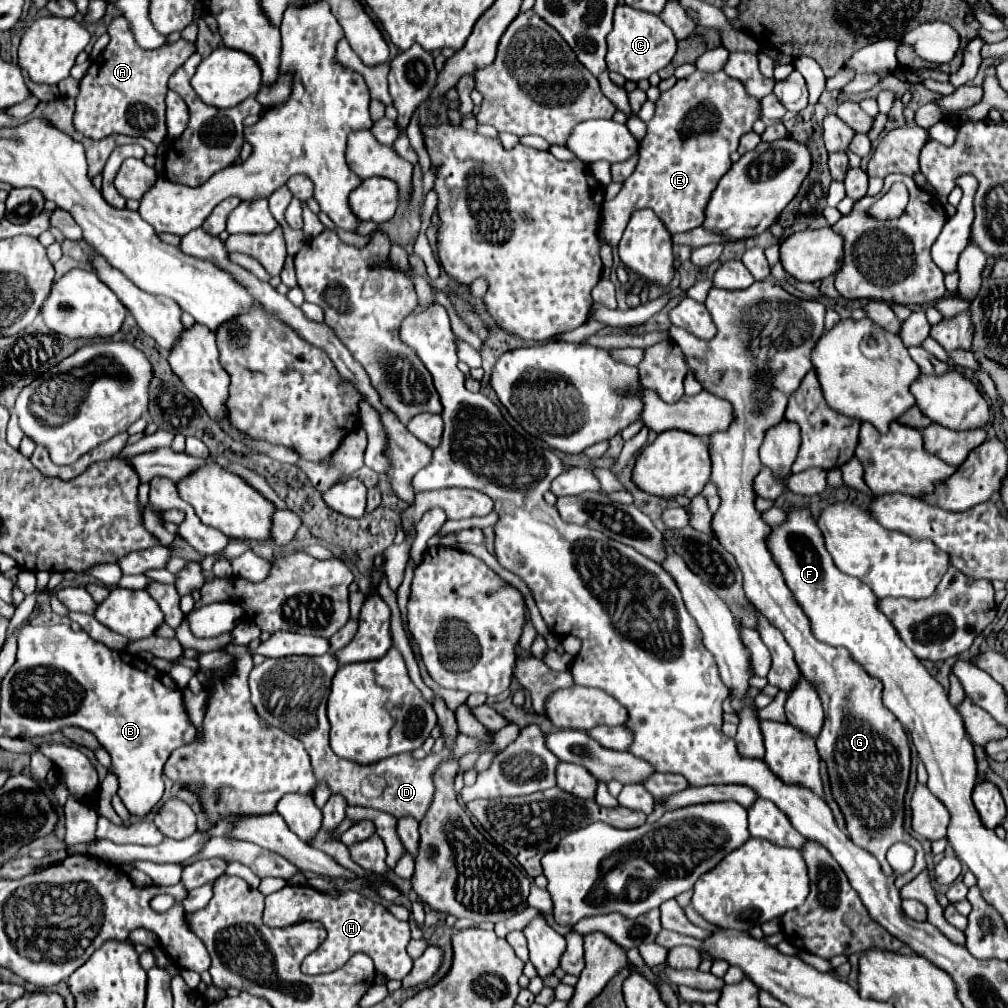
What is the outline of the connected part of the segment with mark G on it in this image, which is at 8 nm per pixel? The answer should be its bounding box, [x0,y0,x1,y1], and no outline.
[670,281,926,889]

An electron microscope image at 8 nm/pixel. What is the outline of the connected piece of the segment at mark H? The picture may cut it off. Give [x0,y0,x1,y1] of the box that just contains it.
[262,885,412,981]

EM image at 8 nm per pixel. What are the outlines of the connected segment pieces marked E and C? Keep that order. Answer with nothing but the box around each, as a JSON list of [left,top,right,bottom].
[[602,71,760,249],[606,5,676,81]]

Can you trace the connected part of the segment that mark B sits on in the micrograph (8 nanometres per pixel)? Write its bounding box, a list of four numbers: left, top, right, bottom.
[2,625,196,817]

